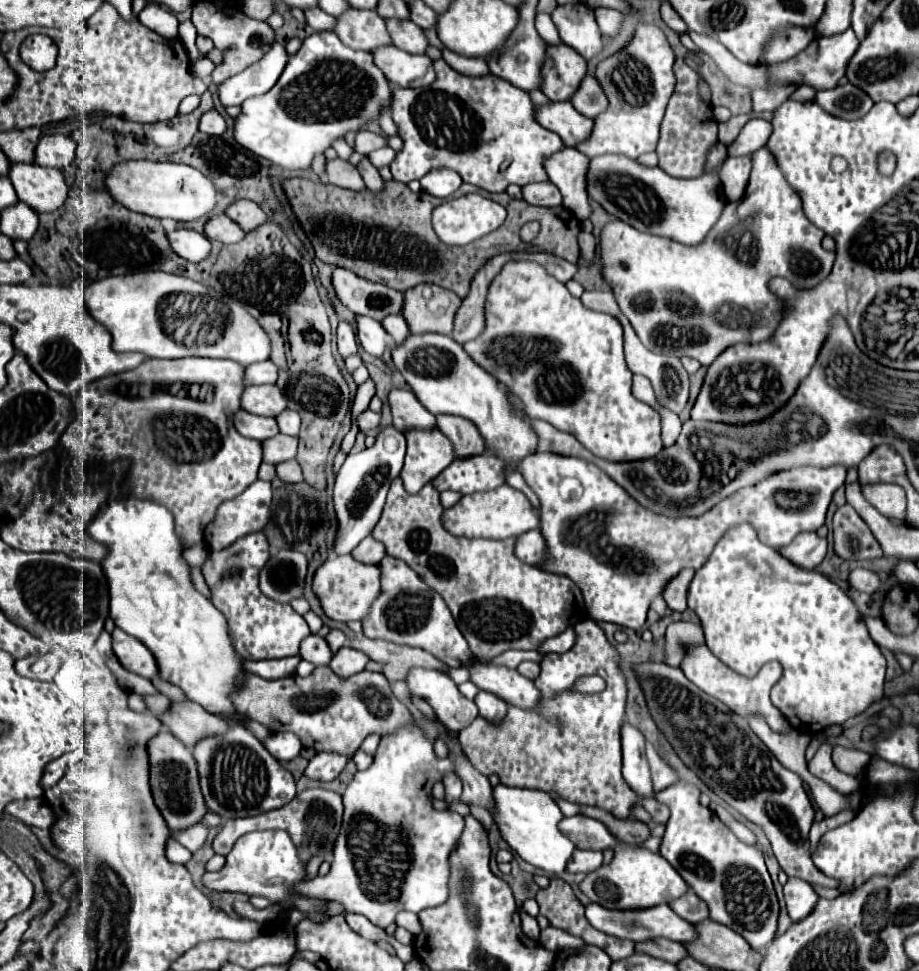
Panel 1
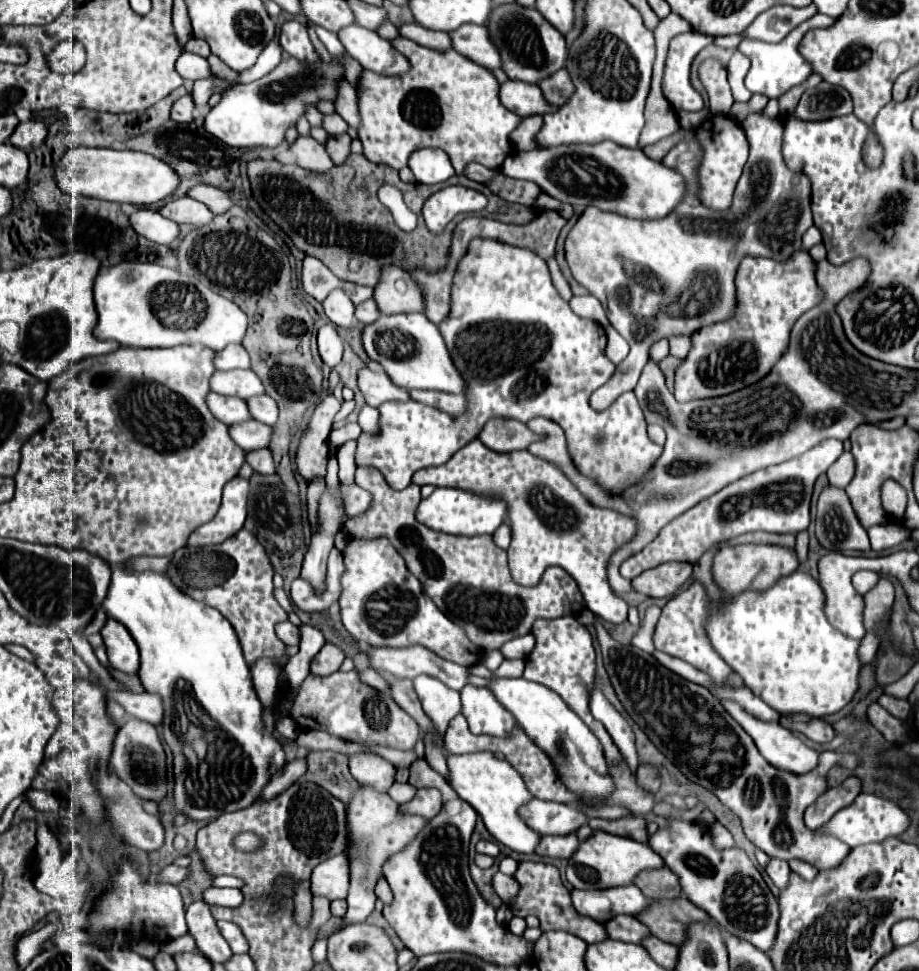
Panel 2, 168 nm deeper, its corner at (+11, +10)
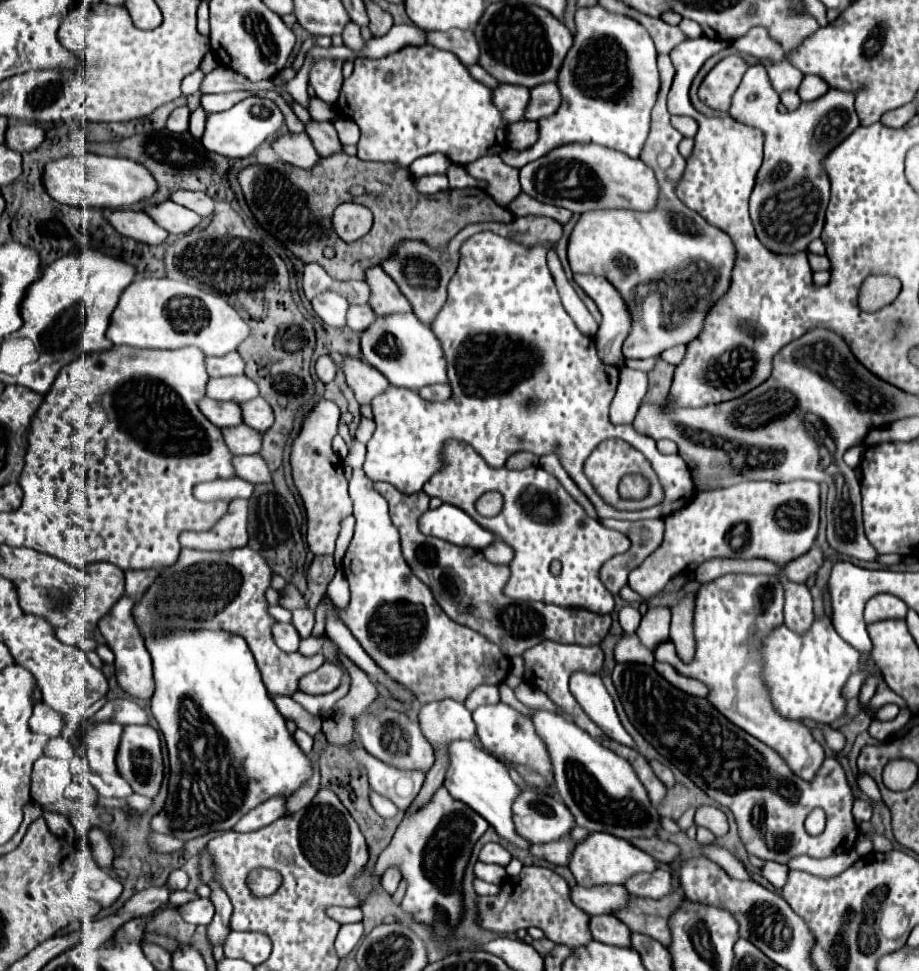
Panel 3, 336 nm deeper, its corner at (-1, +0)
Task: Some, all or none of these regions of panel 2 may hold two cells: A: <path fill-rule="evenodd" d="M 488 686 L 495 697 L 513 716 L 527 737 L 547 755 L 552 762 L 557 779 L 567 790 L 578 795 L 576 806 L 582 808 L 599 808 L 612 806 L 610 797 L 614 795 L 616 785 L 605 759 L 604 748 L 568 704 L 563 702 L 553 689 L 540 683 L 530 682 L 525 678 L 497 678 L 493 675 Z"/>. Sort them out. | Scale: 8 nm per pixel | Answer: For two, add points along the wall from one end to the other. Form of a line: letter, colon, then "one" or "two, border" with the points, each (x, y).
A: one

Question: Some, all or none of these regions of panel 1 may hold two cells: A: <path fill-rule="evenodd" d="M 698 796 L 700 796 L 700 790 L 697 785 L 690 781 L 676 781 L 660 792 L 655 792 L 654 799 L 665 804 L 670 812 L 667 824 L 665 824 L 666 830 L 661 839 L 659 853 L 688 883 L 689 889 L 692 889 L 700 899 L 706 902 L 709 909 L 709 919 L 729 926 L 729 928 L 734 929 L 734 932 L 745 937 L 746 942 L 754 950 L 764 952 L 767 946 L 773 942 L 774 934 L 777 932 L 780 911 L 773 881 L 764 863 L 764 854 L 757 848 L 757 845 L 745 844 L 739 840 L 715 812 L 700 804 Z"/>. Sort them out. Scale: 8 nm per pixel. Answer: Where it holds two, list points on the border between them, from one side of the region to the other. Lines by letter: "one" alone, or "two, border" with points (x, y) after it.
A: one

